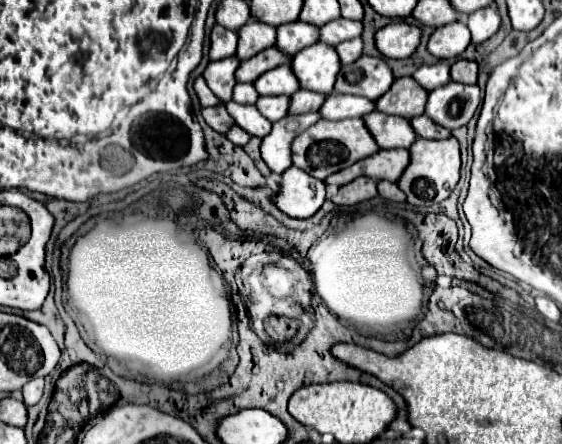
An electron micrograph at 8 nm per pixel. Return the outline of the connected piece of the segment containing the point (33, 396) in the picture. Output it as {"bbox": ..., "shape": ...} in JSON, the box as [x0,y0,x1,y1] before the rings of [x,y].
{"bbox":[23,377,45,407],"shape":[[[41,377],[29,381],[29,383],[23,387],[25,405],[29,405],[29,407],[37,405],[37,403],[41,401],[41,397],[43,397],[43,387],[45,387],[45,379],[41,379]]]}

